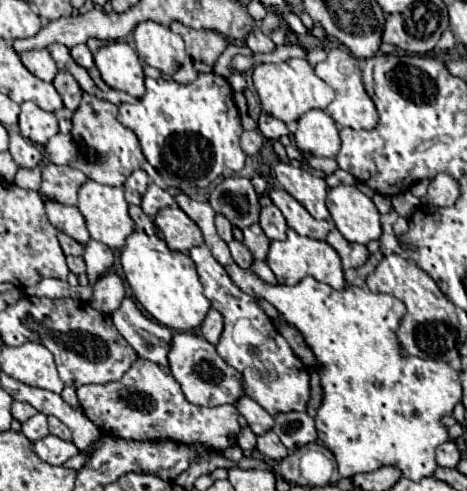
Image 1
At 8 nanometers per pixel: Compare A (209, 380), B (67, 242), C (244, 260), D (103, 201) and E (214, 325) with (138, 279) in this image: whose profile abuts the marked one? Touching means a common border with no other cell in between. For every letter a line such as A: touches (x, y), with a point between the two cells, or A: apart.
A: touches (185, 331)
B: apart
C: apart
D: touches (126, 239)
E: touches (204, 319)

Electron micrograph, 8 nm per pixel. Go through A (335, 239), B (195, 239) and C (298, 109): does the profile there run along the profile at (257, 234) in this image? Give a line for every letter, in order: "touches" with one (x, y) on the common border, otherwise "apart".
A: apart
B: apart
C: apart

